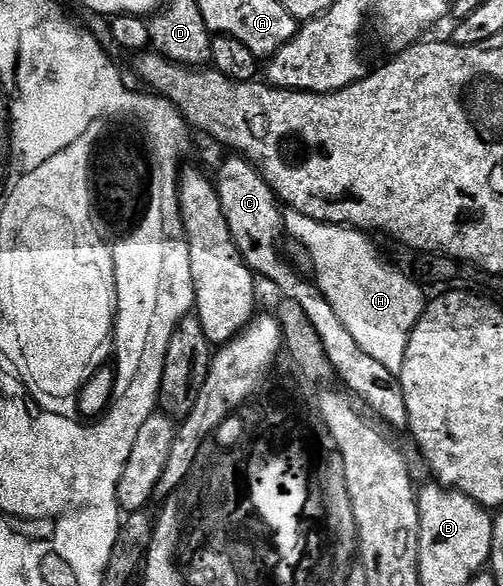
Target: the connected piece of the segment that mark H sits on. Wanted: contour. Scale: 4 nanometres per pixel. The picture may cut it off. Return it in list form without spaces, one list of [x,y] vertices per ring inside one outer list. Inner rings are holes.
[[[291,209],[283,213],[282,224],[289,237],[300,240],[312,252],[316,285],[328,304],[332,304],[336,316],[340,316],[340,324],[352,332],[356,344],[368,356],[398,375],[410,334],[424,309],[423,287],[409,273],[401,274],[396,267],[389,266],[361,229],[317,222]]]

